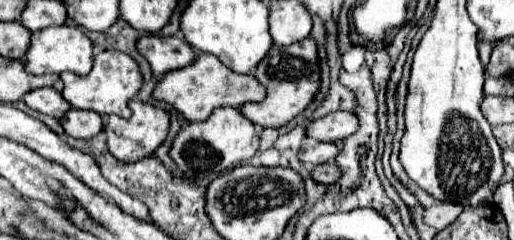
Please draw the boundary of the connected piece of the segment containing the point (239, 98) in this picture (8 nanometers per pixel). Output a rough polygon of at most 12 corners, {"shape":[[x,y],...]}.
{"shape":[[210,53],[154,89],[188,121],[264,99],[256,77]]}

